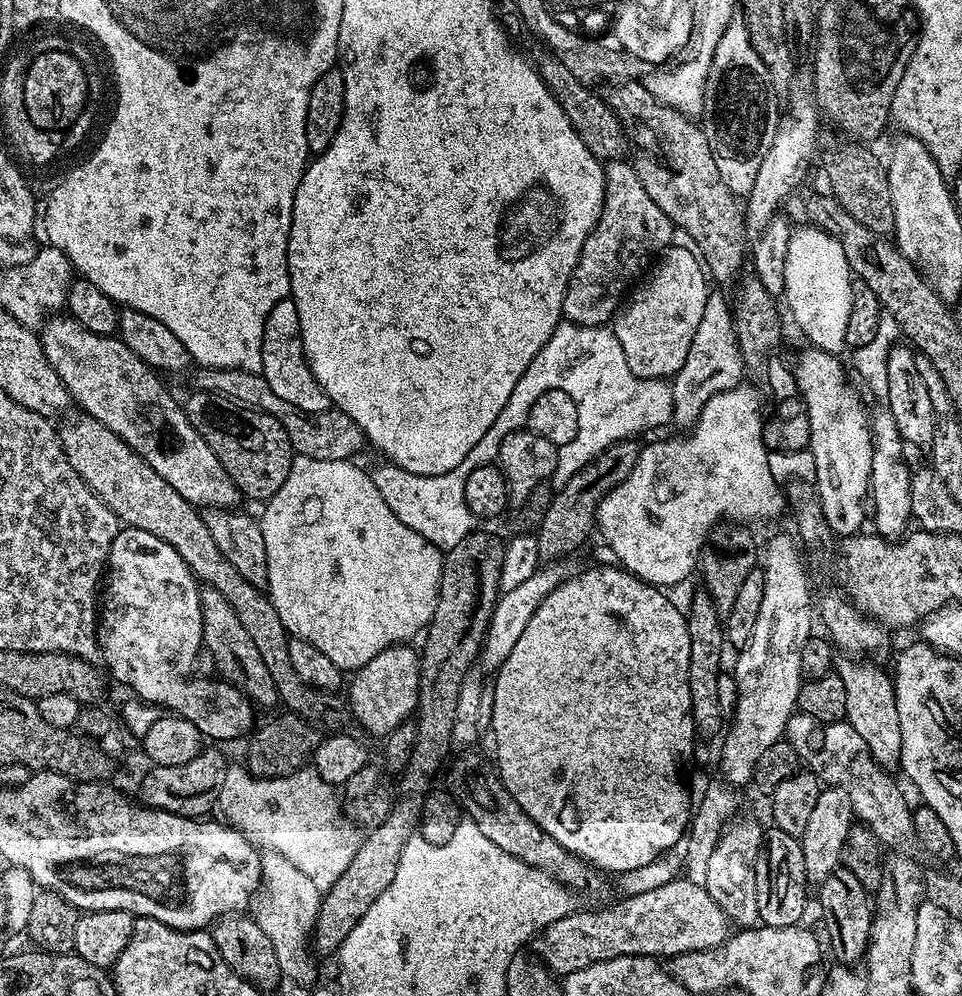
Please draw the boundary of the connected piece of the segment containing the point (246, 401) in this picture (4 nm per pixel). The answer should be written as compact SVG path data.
M241 372L238 379L240 379L240 388L236 384L230 385L226 389L227 397L237 406L254 408L258 412L265 412L278 418L278 422L282 422L282 430L286 430L290 438L292 451L296 456L325 462L348 462L366 448L362 430L352 418L346 418L346 414L329 410L319 413L317 418L307 412L300 412L294 406L290 406L290 402L282 402L282 398L278 398L278 394L270 390L270 382L266 382L266 378L259 372Z

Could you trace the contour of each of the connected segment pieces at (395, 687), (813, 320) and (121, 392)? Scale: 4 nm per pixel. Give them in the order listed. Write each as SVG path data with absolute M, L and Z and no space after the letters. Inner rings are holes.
M393 646L382 650L370 662L366 662L361 668L355 669L351 673L352 681L347 681L346 692L348 688L348 708L352 711L352 716L369 732L372 736L387 738L389 734L402 722L413 719L418 698L420 697L420 658L414 651L411 652L408 646Z
M797 227L788 238L783 299L788 300L792 320L804 331L809 345L833 354L845 347L846 322L850 320L853 291L853 270L840 243L820 228Z
M60 314L49 319L43 325L39 338L50 366L54 366L58 378L62 378L69 397L75 403L77 400L84 407L81 409L87 415L102 422L102 426L106 426L106 430L114 430L114 434L118 434L118 438L122 438L122 442L130 445L166 483L174 486L174 490L178 490L178 494L182 494L182 498L186 498L186 502L195 504L204 510L210 508L232 510L239 505L236 503L241 503L240 487L230 478L230 474L222 466L222 462L218 462L214 450L210 450L210 446L203 441L202 434L198 434L198 430L194 430L190 418L184 412L183 403L179 399L176 401L168 393L167 386L160 381L163 379L147 364L144 364L142 358L138 358L138 354L134 354L134 350L130 350L130 346L123 344L115 335L99 336L86 330L86 326L82 326L67 314ZM163 428L165 434L168 435L169 442L177 444L180 448L160 448L160 431Z

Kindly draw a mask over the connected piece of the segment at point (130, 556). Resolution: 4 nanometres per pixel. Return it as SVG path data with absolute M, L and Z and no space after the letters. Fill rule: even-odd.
M123 527L119 534L115 536L115 540L109 550L108 556L108 573L106 576L106 583L102 592L102 599L100 602L100 613L98 616L98 644L101 649L108 648L108 658L106 664L114 676L115 680L132 688L133 692L140 700L156 705L160 708L166 709L177 716L182 716L186 720L190 720L196 728L202 733L203 737L207 739L214 739L211 741L220 742L216 740L232 740L244 735L252 726L254 716L252 714L253 705L249 697L243 693L239 688L233 687L232 684L225 680L218 681L218 684L212 684L208 680L200 680L195 683L189 680L192 668L196 662L198 652L203 647L202 634L202 616L200 604L200 586L197 577L193 574L191 568L183 558L178 554L172 546L165 540L158 538L156 535L150 534L148 531L138 530L137 528Z

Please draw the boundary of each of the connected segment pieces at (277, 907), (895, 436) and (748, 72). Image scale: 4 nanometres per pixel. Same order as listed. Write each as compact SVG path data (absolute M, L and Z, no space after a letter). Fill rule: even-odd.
M274 850L265 851L261 855L260 867L262 891L258 896L258 904L260 900L261 908L254 913L254 919L260 925L262 934L270 938L283 976L288 971L288 956L308 956L309 930L315 929L316 920L320 917L322 893L316 883L310 882L310 878L306 878L306 874L298 870L298 866L294 866L286 857Z
M886 410L874 412L870 420L869 495L874 502L875 531L885 539L901 539L912 522L912 472L902 462L904 443L899 436L895 420Z
M735 18L730 25L726 26L725 34L720 38L716 53L713 56L710 80L713 85L716 83L716 125L713 126L712 132L709 131L707 133L708 145L716 159L720 181L725 184L737 198L744 198L751 192L754 182L758 178L758 170L762 170L763 159L766 158L766 154L770 150L770 144L774 142L774 138L776 137L776 127L782 115L782 100L776 97L779 96L778 89L771 85L770 74L767 72L767 67L763 65L762 60L759 58L757 51L754 50L754 46L751 45L750 34L747 32L747 26L744 24L743 19Z

